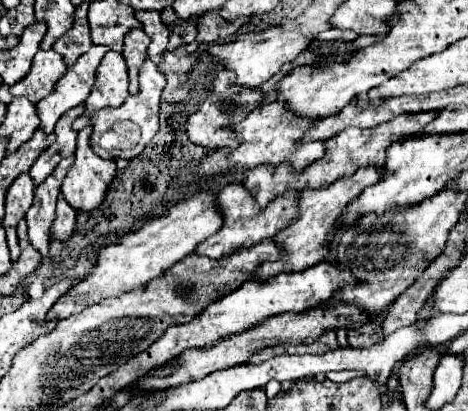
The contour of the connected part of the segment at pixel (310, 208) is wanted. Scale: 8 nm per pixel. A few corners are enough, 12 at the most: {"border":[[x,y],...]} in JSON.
{"border":[[361,167],[299,193],[299,217],[273,241],[281,255],[251,279],[317,265],[343,207],[381,179]]}

